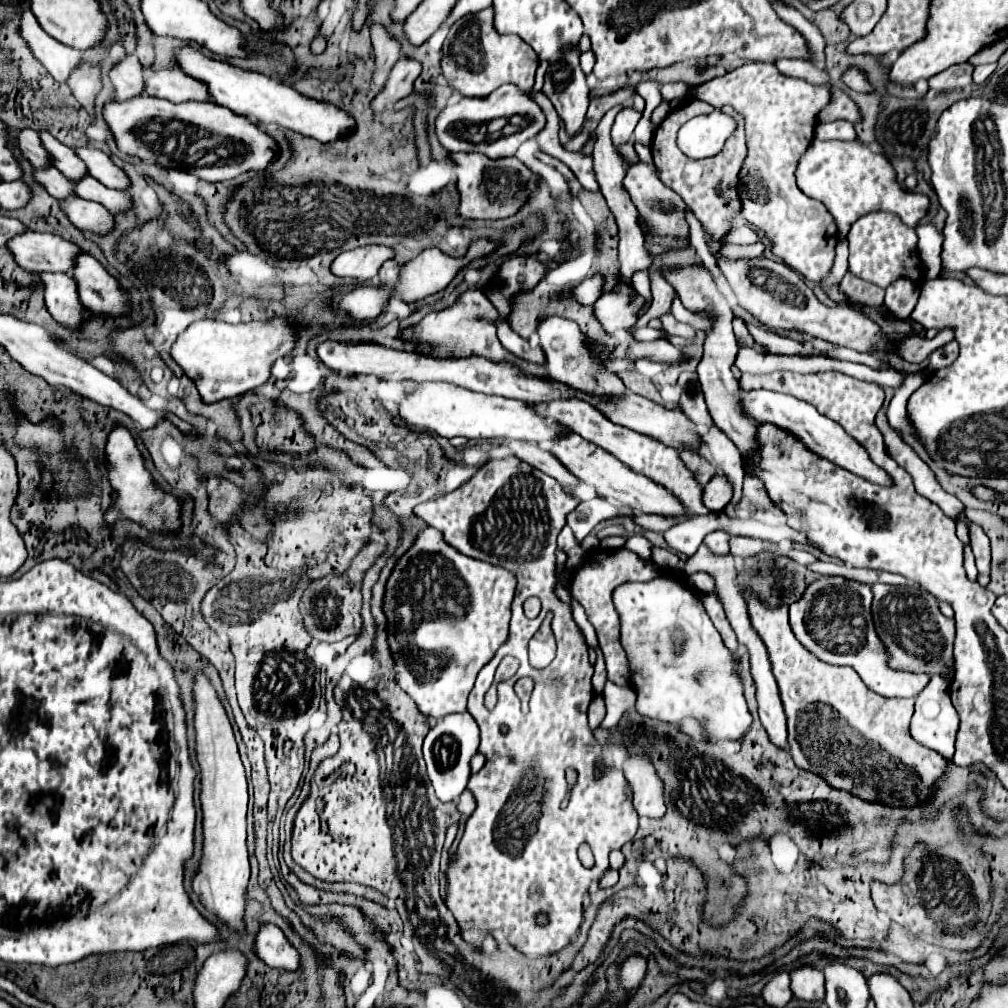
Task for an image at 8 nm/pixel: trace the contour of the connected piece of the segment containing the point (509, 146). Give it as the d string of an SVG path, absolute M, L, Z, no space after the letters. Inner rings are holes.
M502 85L488 97L464 97L458 105L446 107L436 117L436 137L448 153L456 151L478 151L490 159L512 157L518 147L534 137L546 119L540 107L516 85Z

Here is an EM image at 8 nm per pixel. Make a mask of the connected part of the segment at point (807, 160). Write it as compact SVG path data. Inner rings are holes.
M814 139L796 167L796 183L802 193L824 203L836 221L838 237L846 237L852 223L870 211L892 211L906 225L916 223L928 211L928 197L900 189L896 183L896 171L886 157L872 153L860 139L854 141L820 141Z

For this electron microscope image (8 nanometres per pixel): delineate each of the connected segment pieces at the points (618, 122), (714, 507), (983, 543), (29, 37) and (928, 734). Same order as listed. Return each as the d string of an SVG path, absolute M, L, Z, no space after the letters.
M626 107L626 109L622 109L616 115L614 125L612 125L612 133L610 133L614 147L620 147L622 143L628 143L630 141L632 133L634 133L634 127L636 127L636 123L638 123L640 117L642 115L636 113L636 111L632 111L632 107Z
M724 475L712 477L710 483L704 487L702 503L704 503L710 511L714 511L714 513L722 511L722 509L728 505L730 499L732 499L732 487L730 487L730 483L726 481Z
M968 521L968 531L970 531L970 547L976 557L978 573L990 573L990 541L986 533L982 531L982 527L972 525L970 521Z
M30 9L22 11L18 21L18 31L20 37L26 41L28 49L32 51L32 55L46 67L46 71L56 81L66 81L70 71L82 61L78 49L70 49L60 41L56 41L54 37L46 35Z
M934 675L928 683L928 687L916 697L916 711L910 723L910 735L920 745L938 751L944 759L952 759L954 755L954 741L958 731L958 715L948 695L948 685L940 675Z

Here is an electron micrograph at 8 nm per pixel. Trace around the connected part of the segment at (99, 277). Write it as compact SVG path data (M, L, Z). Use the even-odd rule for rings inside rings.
M80 253L74 257L72 277L78 285L80 303L86 309L110 315L122 315L130 311L126 295L118 287L118 281L108 275L108 271L88 253Z

